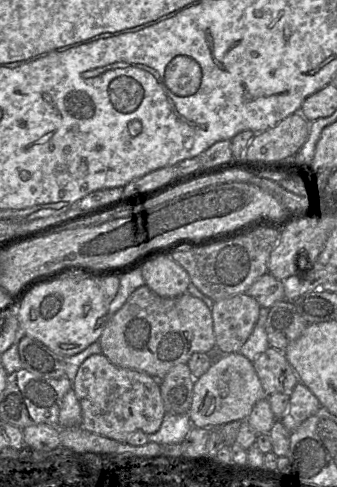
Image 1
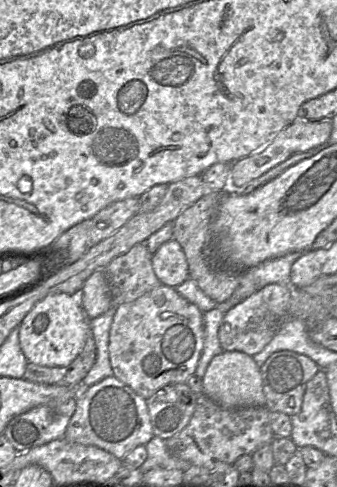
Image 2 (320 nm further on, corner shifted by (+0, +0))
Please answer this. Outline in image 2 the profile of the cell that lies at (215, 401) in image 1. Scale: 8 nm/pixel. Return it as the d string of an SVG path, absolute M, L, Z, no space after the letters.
M223 351L209 363L202 377L203 394L223 408L239 409L265 406L260 367L253 357L240 351Z

